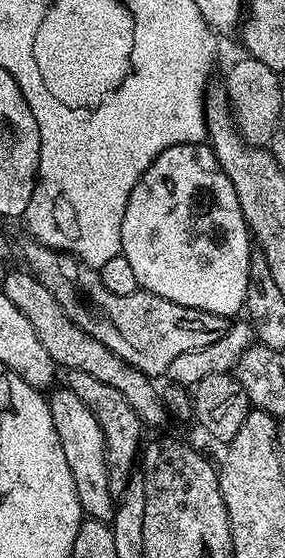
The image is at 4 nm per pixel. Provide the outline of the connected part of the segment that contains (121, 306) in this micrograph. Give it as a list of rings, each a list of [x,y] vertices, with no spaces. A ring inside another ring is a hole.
[[[27,242],[20,247],[23,266],[42,285],[46,285],[54,301],[62,305],[66,317],[70,317],[78,329],[90,333],[94,341],[102,341],[110,353],[118,353],[122,361],[134,365],[134,369],[143,375],[163,376],[178,353],[190,353],[194,349],[214,345],[218,337],[228,332],[230,323],[225,316],[178,305],[149,291],[139,290],[126,297],[117,297],[106,289],[106,285],[102,285],[97,268],[87,267],[76,256],[56,251],[44,243]]]

